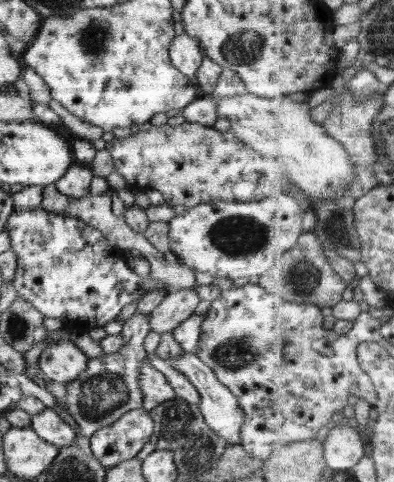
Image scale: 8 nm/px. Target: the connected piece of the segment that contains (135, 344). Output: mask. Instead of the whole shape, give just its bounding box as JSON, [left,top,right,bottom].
[65,311,151,438]

